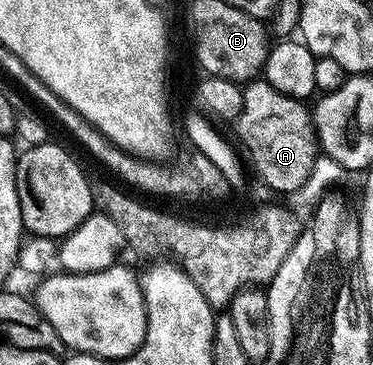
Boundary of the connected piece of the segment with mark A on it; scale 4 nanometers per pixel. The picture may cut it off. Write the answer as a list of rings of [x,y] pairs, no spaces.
[[[253,80],[243,89],[243,112],[239,112],[235,123],[237,138],[245,145],[253,170],[273,190],[281,194],[293,194],[313,176],[313,165],[319,160],[317,134],[313,131],[313,118],[308,105],[300,98],[283,96],[276,88],[264,80]]]

